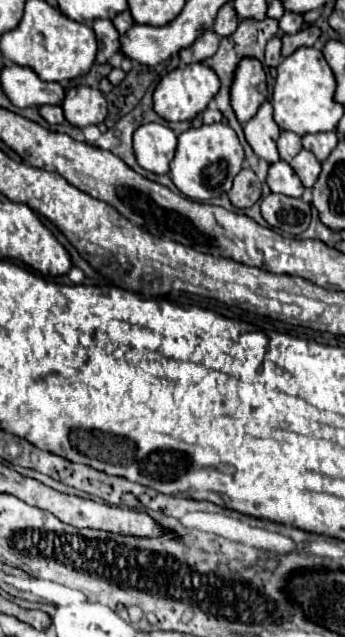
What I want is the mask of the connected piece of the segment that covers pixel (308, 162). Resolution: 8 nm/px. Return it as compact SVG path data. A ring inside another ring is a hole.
M302 148L302 150L294 156L294 160L290 162L290 166L294 168L294 172L298 174L298 178L302 180L302 184L304 184L306 188L310 188L310 186L318 180L320 162L316 160L316 156L314 156L310 150Z

